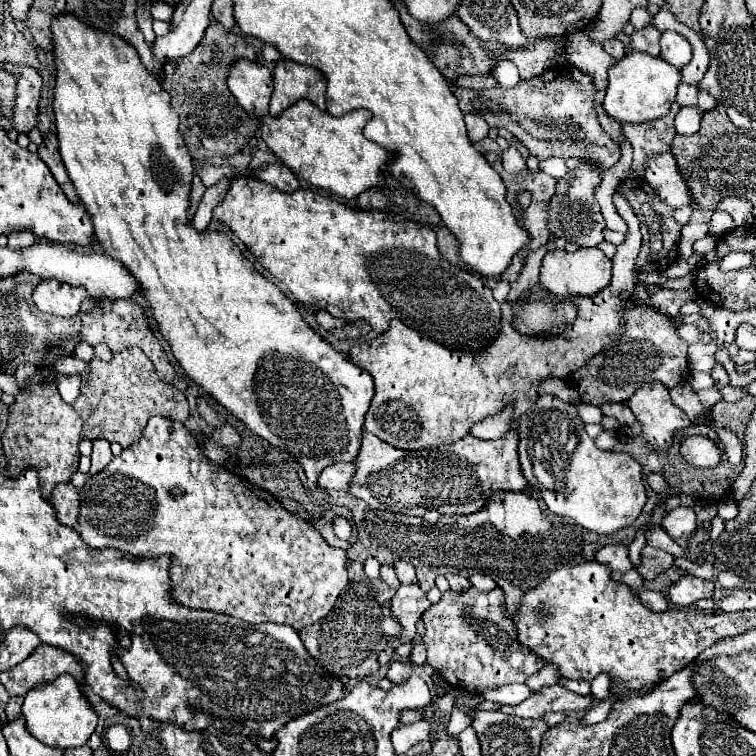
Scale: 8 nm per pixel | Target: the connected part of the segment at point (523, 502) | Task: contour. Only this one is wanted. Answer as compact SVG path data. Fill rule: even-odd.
M533 489L519 493L495 493L481 511L471 515L441 515L435 525L423 525L421 517L399 513L379 513L379 517L375 517L363 501L355 499L355 503L351 503L351 521L357 527L357 541L345 551L347 561L365 563L367 557L375 557L381 565L393 565L397 557L409 559L425 593L435 587L437 575L489 575L505 591L507 613L513 619L519 613L521 597L529 589L541 585L549 573L563 565L593 561L595 553L603 545L629 545L637 531L637 527L625 527L611 535L597 535L581 529L567 517L551 515L551 519L547 519L545 513L541 513L539 497Z

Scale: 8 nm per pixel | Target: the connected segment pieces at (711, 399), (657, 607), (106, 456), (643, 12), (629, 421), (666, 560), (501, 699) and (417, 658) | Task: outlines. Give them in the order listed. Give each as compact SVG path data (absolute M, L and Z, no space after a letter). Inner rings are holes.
M717 387L701 389L701 391L697 391L697 395L699 395L701 403L703 403L707 409L711 409L711 407L713 407L713 405L717 405L719 401L723 401L723 395L721 395L721 391L719 391Z
M641 591L641 593L639 593L639 599L641 599L641 603L643 603L647 609L651 609L651 611L667 611L667 607L669 607L665 593Z
M95 439L95 441L93 441L91 471L89 471L89 475L99 473L103 467L109 465L111 459L113 459L113 455L111 455L111 449L109 449L109 441L107 441L107 439Z
M637 7L637 9L631 13L631 23L635 25L635 29L643 29L643 27L647 27L651 19L653 19L653 15L651 15L645 7Z
M625 402L604 403L601 410L603 416L616 418L621 426L632 425L635 421L635 415Z
M643 547L641 551L641 565L637 567L637 571L647 579L653 581L657 575L661 575L663 571L673 567L675 557L667 551L661 549L653 549L653 547Z
M511 683L511 685L505 685L505 687L499 687L499 689L491 689L491 691L485 691L481 693L483 699L489 699L489 701L497 701L497 703L509 703L509 705L515 705L515 703L521 703L525 701L533 691L521 683Z
M423 621L417 623L417 635L413 639L413 649L409 655L411 665L423 665L425 663L425 645L423 645L423 635L425 635L425 627Z

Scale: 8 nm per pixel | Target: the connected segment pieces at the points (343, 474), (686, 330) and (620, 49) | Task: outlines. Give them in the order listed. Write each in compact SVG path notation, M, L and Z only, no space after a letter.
M333 463L329 467L325 467L319 473L317 485L323 489L335 489L335 491L347 491L349 481L355 473L355 465L353 463Z
M683 323L683 325L679 325L679 327L677 327L677 333L679 333L687 343L699 341L699 335L701 335L701 331L699 331L693 323Z
M609 39L609 41L605 43L605 51L607 51L611 57L621 59L621 57L625 55L625 45L623 45L621 41L617 41L617 39Z

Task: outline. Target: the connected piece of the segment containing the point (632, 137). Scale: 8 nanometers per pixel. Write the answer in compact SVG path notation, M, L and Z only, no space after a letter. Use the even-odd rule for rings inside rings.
M674 102L669 113L657 121L647 121L643 125L635 125L635 123L621 125L627 141L633 147L633 171L639 177L643 175L643 163L649 155L671 149L671 141L676 135L673 119L680 109L680 106Z

